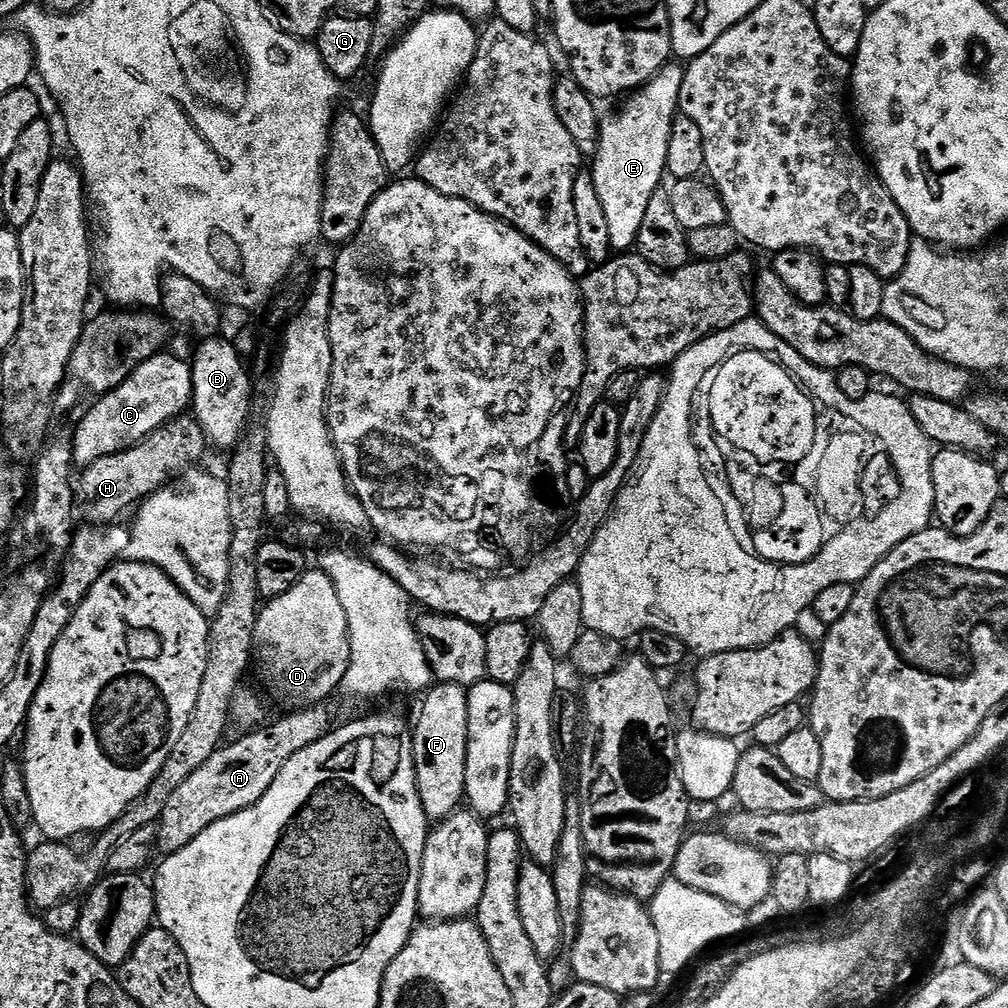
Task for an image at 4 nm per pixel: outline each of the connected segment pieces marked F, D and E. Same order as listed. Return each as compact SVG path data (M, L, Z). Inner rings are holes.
M433 683L423 693L416 725L410 728L418 798L429 821L439 822L465 803L466 746L468 745L468 688Z
M309 570L303 578L286 594L273 596L259 609L253 636L252 660L254 672L264 683L263 691L273 696L284 710L310 708L313 704L323 704L332 691L339 689L346 678L350 666L350 634L346 610L338 602L338 590L330 582L327 572Z
M668 63L658 75L650 78L625 99L629 100L621 106L617 116L605 115L600 121L600 148L591 161L593 164L590 175L594 182L594 190L598 190L598 198L602 201L602 210L606 210L606 223L610 229L610 246L613 253L624 254L635 249L638 230L642 230L642 217L646 214L646 206L650 206L650 198L654 198L654 194L661 191L660 179L666 176L670 130L672 119L676 117L680 107L683 77L684 68L679 63Z

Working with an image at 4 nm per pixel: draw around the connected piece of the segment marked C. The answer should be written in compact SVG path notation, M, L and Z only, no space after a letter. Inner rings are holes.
M157 354L135 365L112 392L105 392L92 409L85 411L75 425L73 458L83 466L110 454L141 444L154 430L176 416L183 416L192 403L192 365L187 359Z

